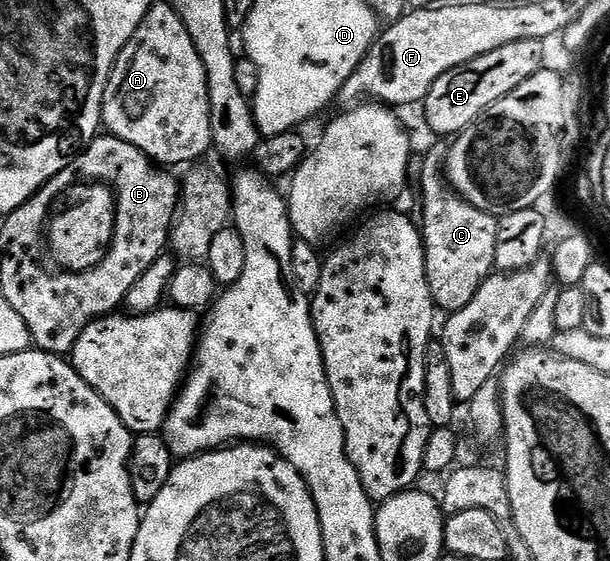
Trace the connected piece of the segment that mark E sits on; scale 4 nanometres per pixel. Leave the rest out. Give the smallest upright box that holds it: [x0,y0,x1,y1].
[421,40,543,136]

